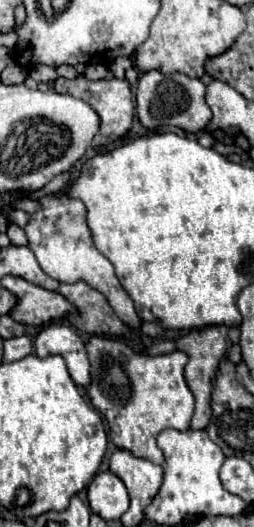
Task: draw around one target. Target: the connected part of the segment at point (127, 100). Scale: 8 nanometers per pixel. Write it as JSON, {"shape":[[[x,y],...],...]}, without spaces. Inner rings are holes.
{"shape":[[[79,76],[75,80],[57,78],[55,80],[55,90],[57,92],[63,92],[63,94],[71,94],[75,98],[81,98],[87,104],[91,104],[95,108],[95,112],[99,112],[101,128],[99,128],[99,134],[95,136],[93,144],[91,144],[95,150],[107,148],[109,144],[121,140],[129,132],[131,122],[133,122],[133,116],[135,116],[135,100],[133,100],[133,94],[129,90],[129,82],[127,80],[117,80],[117,78],[105,80],[103,78],[103,80],[97,80],[97,82],[91,82],[91,80],[85,80],[83,76]]]}

